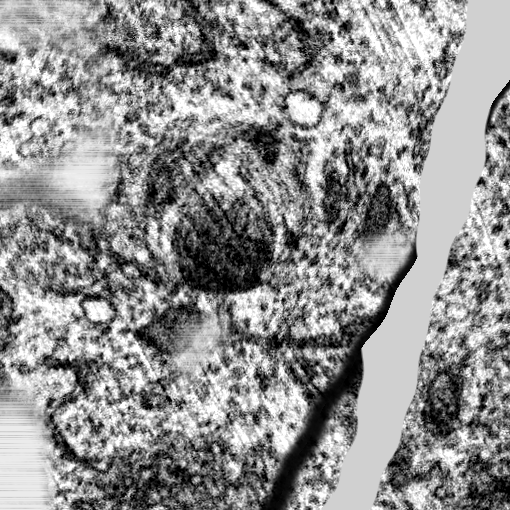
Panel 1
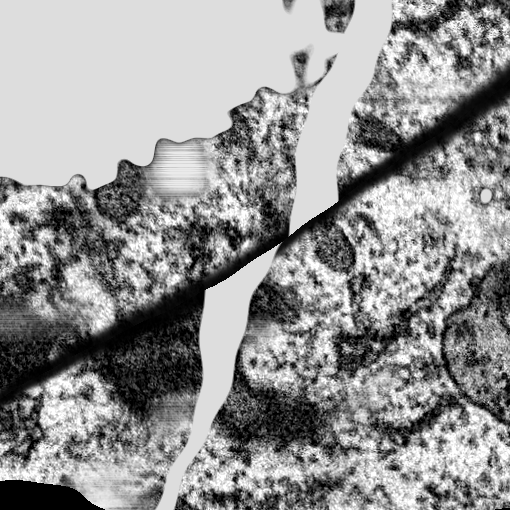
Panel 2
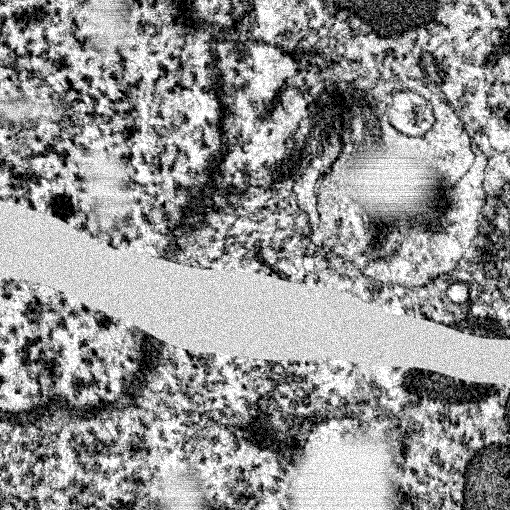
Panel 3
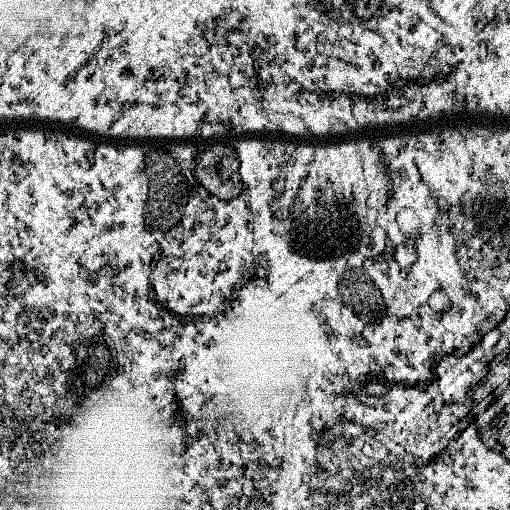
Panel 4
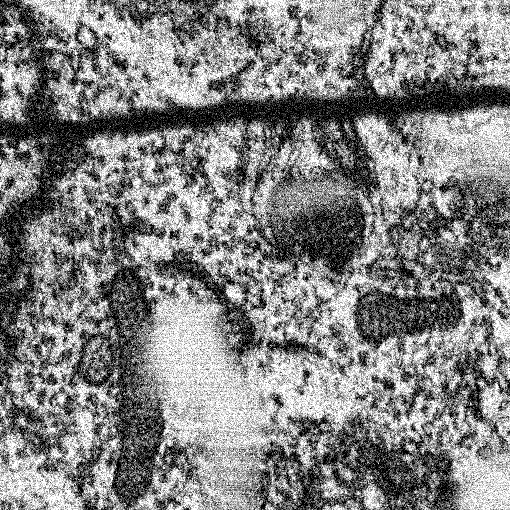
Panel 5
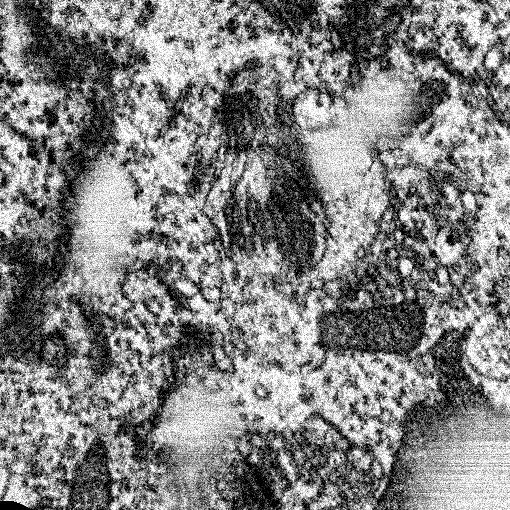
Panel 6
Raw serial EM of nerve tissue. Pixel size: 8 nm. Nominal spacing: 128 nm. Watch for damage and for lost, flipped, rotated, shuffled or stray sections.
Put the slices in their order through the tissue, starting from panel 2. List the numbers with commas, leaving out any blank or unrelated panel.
2, 4, 1, 5, 6, 3

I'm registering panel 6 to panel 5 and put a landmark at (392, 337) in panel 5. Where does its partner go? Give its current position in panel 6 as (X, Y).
(349, 342)

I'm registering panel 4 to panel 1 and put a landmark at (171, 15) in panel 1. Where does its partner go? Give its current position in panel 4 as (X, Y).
(374, 42)

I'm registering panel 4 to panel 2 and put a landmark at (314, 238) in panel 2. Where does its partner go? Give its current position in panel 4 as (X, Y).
(340, 277)

